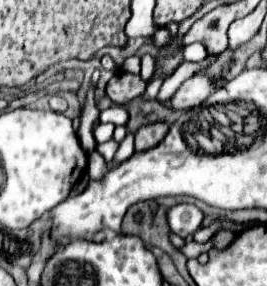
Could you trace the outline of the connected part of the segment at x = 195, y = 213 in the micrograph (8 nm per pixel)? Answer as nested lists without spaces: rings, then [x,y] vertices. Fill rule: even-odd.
[[[182,203],[170,208],[167,213],[167,222],[171,232],[175,232],[181,238],[193,236],[203,222],[204,214],[191,203]]]

